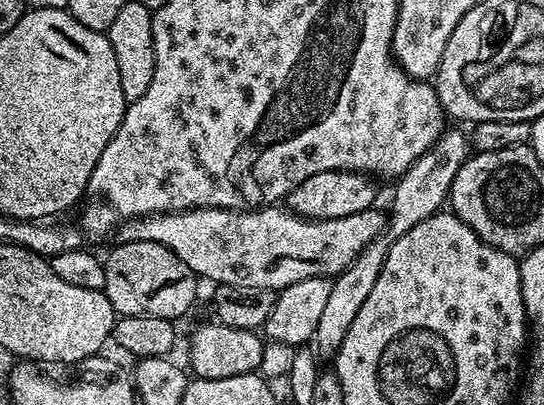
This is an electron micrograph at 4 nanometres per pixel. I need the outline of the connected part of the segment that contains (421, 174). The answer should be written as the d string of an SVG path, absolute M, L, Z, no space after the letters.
M446 130L437 143L425 155L421 155L416 163L411 164L406 172L396 180L391 213L389 209L387 215L387 225L375 240L383 241L383 245L391 247L397 239L405 235L405 232L411 231L418 223L440 212L450 196L451 185L453 179L456 178L457 171L467 161L470 153L471 145L465 133Z

